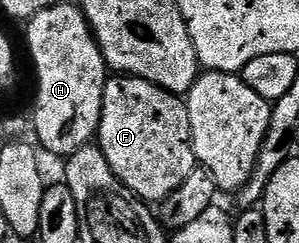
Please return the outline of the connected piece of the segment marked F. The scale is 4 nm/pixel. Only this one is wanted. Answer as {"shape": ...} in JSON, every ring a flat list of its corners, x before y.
{"shape":[[127,76,109,77,108,82,104,85,104,103,102,104,102,116,100,117,98,145,100,151,106,156,106,160,110,160,110,168,114,168,114,172,118,176,120,183,126,188,130,188,139,198,143,198,149,204,163,202,165,198,170,196,170,192,174,192,186,180,186,176,190,176,190,172,197,169,198,166,196,157,192,151,192,133,190,132,190,116,188,115,187,101,183,97,172,94,168,90,158,88,141,78,130,78]]}

